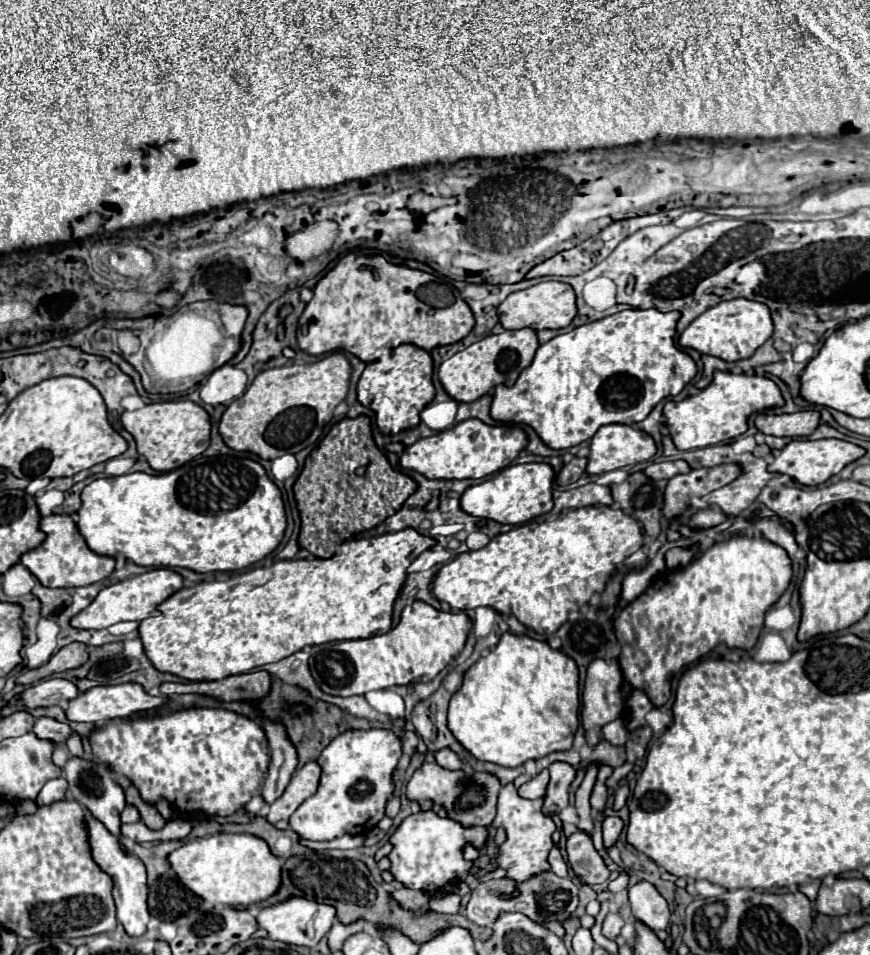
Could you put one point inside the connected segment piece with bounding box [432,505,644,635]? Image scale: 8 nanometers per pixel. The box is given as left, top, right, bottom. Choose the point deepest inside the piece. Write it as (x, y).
(538, 572)

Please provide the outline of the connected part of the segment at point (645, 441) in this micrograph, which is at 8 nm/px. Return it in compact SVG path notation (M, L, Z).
M604 425L590 441L586 471L602 475L626 465L650 461L656 455L654 439L630 425Z

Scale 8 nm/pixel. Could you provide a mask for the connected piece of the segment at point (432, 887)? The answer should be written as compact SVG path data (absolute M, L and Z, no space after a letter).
M420 811L406 817L396 827L396 831L390 835L390 845L392 851L388 859L392 863L392 877L406 889L424 889L428 895L434 895L436 891L450 889L450 883L456 877L462 877L474 865L474 861L464 857L464 849L466 845L472 845L474 849L482 851L488 845L488 829L478 825L466 827L450 817L440 817L434 811Z

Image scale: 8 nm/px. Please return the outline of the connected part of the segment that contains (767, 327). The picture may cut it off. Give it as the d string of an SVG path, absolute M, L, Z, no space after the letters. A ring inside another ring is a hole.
M732 299L732 301L722 301L710 307L706 313L694 319L684 329L678 343L680 347L690 347L704 355L712 355L724 361L740 361L740 359L752 357L754 351L760 345L764 345L766 339L770 339L772 331L774 331L774 325L766 305L748 301L748 299Z

